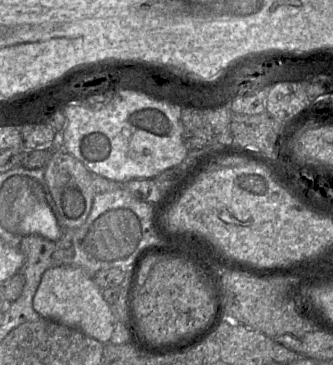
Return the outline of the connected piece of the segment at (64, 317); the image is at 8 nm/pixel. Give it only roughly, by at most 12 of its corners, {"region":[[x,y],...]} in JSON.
{"region":[[75,266],[42,274],[33,308],[109,344],[116,326],[102,289]]}

